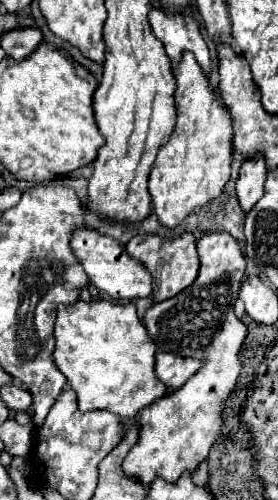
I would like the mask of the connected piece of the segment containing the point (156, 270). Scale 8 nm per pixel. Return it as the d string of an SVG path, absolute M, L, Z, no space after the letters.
M145 234L145 236L135 236L127 246L127 254L133 260L139 260L149 274L153 276L153 292L151 298L153 302L163 302L167 298L173 298L177 292L187 288L195 278L199 270L199 258L195 250L195 238L193 234L183 234L173 240L163 240L157 234Z

